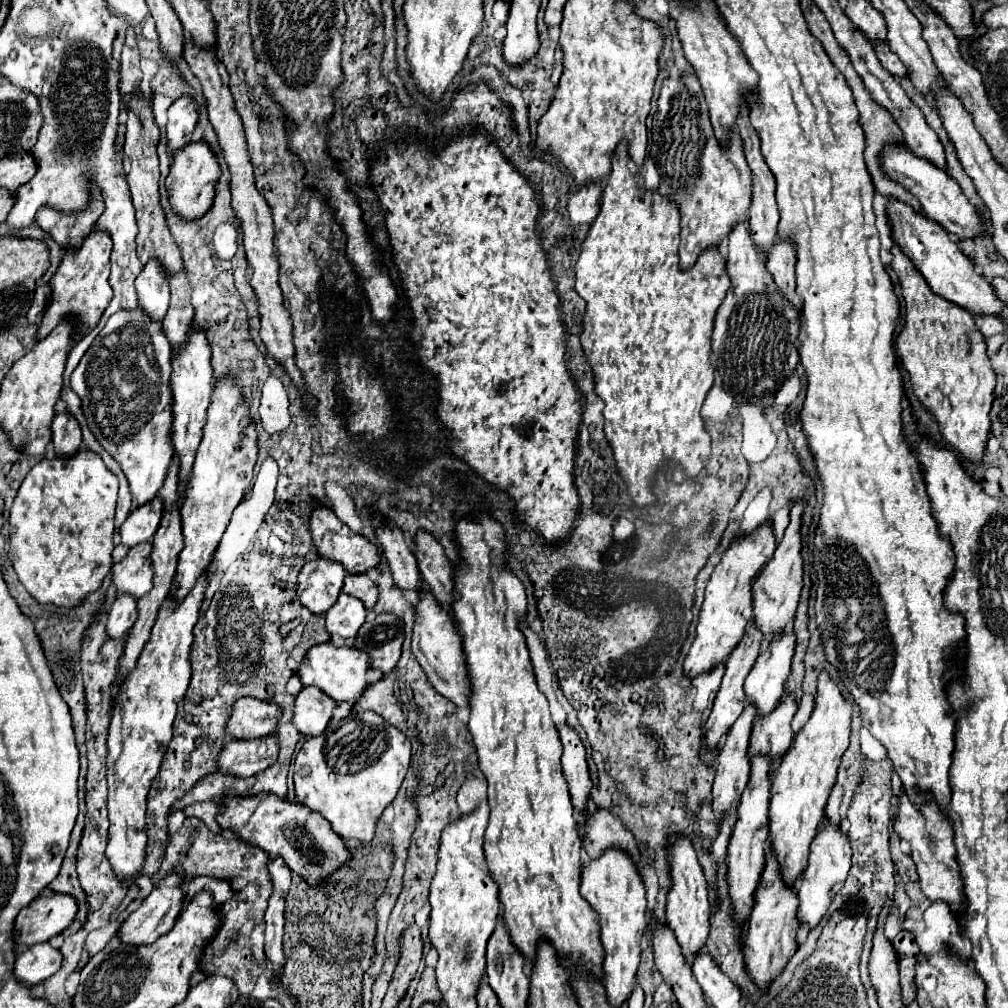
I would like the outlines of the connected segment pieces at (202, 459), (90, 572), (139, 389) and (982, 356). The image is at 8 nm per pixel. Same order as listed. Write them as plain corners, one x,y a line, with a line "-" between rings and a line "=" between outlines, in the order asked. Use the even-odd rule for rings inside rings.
226,378
224,382
218,382
212,392
212,402
206,414
206,426
202,430
202,442
196,452
186,498
180,508
184,548
178,554
178,566
172,580
174,600
184,600
184,596
192,590
196,580
208,568
210,558
232,518
234,508
242,502
252,482
256,458
256,428
248,414
248,406
244,404
236,382
232,382
232,378
=
58,412
52,420
52,444
58,456
40,460
24,478
18,488
16,500
10,510
10,560
32,598
40,604
56,604
64,608
78,606
86,594
96,590
112,568
112,534
114,534
114,508
118,494
118,478
106,468
102,458
90,450
78,450
82,442
80,424
70,412
=
140,308
120,310
110,316
104,330
94,338
70,376
70,386
82,400
88,428
100,446
122,466
130,484
130,494
136,506
140,506
130,512
120,528
122,544
128,548
150,542
160,524
162,502
154,496
164,484
172,460
170,360
168,340
160,326
150,318
144,318
-
152,498
154,502
150,502
=
894,246
892,254
894,254
892,270
898,274
898,280
900,280
900,286
902,286
902,296
904,296
904,302
906,302
906,320
904,320
902,332
896,338
896,354
900,356
902,366
910,374
912,390
914,390
916,398
920,400
922,408
938,422
940,436
942,436
944,444
948,448
956,450
964,460
980,464
984,450
986,450
988,434
990,434
988,412
990,412
990,406
992,406
994,384
996,384
996,374
994,374
994,370
988,362
988,356
986,356
984,338
982,338
978,326
974,324
974,320
970,318
970,314
964,312
964,308
936,296
930,290
924,276
900,252
898,246

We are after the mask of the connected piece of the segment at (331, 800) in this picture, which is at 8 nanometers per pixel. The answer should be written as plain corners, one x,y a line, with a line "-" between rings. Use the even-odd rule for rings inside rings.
374,712
368,716
356,716
356,720
354,716
348,716
338,724
332,722
322,736
308,738
302,750
296,754
296,760
294,760
296,796
302,806
324,816
340,838
370,842
374,836
376,820
380,818
382,810
394,800
408,772
408,766
410,766
410,738
408,736
404,736
398,728
394,728
392,724
388,724
382,716
-
364,728
370,728
370,740
366,740

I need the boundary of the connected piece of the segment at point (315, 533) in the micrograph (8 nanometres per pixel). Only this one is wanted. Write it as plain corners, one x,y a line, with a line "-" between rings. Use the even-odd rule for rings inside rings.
318,504
312,508
312,512
310,512
310,534
312,534
312,542
318,550
318,554
324,558
340,562
346,568
346,572
360,574
360,572
366,572
368,568
374,568
378,564
378,548
372,542
368,542
364,536
350,530
344,522
340,522
328,506

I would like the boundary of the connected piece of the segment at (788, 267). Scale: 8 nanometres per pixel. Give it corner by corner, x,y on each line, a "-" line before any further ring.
776,242
766,260
766,270
772,274
778,294
790,302
796,300
796,276
794,276
794,252
790,242

